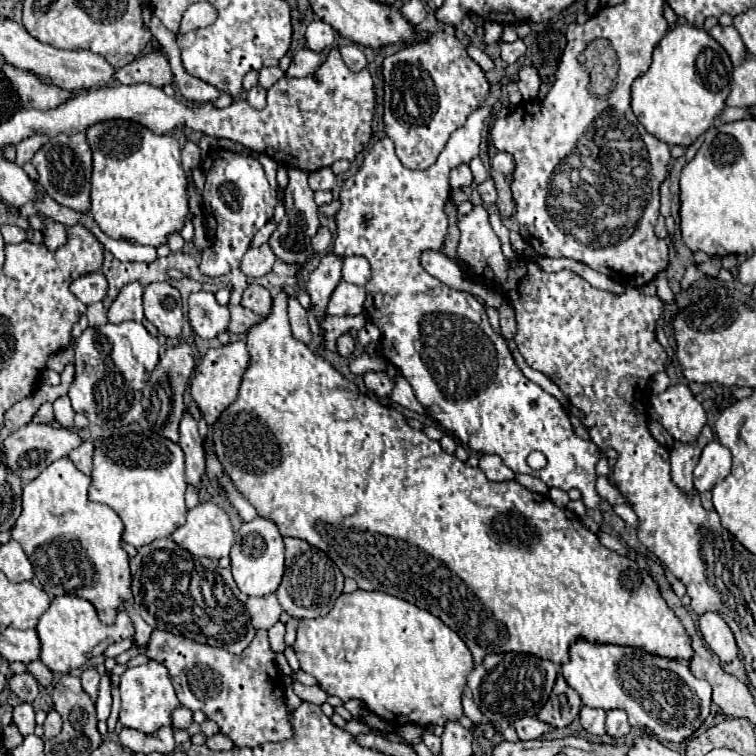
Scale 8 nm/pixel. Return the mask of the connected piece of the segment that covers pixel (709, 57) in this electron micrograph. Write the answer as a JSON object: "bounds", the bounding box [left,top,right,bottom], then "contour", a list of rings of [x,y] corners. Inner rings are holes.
{"bounds":[631,25,733,147],"contour":[[[675,25],[655,47],[651,67],[633,81],[631,105],[641,125],[669,147],[689,147],[703,135],[725,107],[733,65],[725,49],[703,29]]]}

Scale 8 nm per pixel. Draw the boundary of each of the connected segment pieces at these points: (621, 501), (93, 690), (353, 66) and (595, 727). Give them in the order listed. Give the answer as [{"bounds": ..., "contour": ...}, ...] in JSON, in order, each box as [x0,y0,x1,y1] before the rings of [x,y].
[{"bounds":[597,477,631,507],"contour":[[[599,477],[599,479],[597,479],[597,491],[599,491],[599,495],[601,495],[605,501],[609,501],[611,505],[629,505],[629,507],[631,507],[631,503],[627,501],[627,497],[623,497],[617,487],[611,487],[605,477]]]},{"bounds":[81,667,101,701],"contour":[[[93,667],[83,669],[83,673],[81,673],[81,683],[83,683],[83,689],[85,689],[85,693],[89,693],[89,695],[91,695],[91,699],[93,699],[93,701],[97,699],[99,679],[101,679],[101,675],[99,675],[99,673],[97,673],[97,669],[93,669]]]},{"bounds":[339,45,367,71],"contour":[[[347,45],[347,47],[339,47],[341,51],[341,57],[345,61],[345,65],[351,69],[351,71],[363,71],[367,67],[367,59],[363,55],[363,51],[357,47],[357,45]]]},{"bounds":[581,709,605,735],"contour":[[[581,709],[581,727],[591,735],[605,735],[605,711],[603,709]]]}]

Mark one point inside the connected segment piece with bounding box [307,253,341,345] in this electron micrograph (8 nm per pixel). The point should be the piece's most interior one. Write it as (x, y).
(324, 279)

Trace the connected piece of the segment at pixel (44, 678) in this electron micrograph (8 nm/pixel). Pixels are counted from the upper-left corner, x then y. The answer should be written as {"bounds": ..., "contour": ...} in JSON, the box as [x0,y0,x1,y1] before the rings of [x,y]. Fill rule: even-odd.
{"bounds":[27,659,53,687],"contour":[[[39,659],[33,661],[33,663],[27,663],[27,671],[33,673],[33,675],[39,679],[39,683],[41,683],[43,687],[51,685],[51,681],[53,681],[53,673],[51,673]]]}

